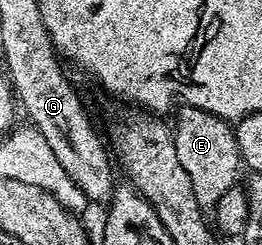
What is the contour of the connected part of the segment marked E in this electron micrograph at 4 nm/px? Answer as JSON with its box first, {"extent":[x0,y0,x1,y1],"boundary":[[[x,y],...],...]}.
{"extent":[172,107,244,210],"boundary":[[[179,107],[178,117],[172,120],[172,131],[176,142],[176,154],[184,174],[192,182],[192,194],[203,210],[213,210],[224,198],[229,188],[239,183],[238,175],[244,172],[242,155],[234,137],[231,121],[222,120],[216,114],[208,114],[199,108]]]}

